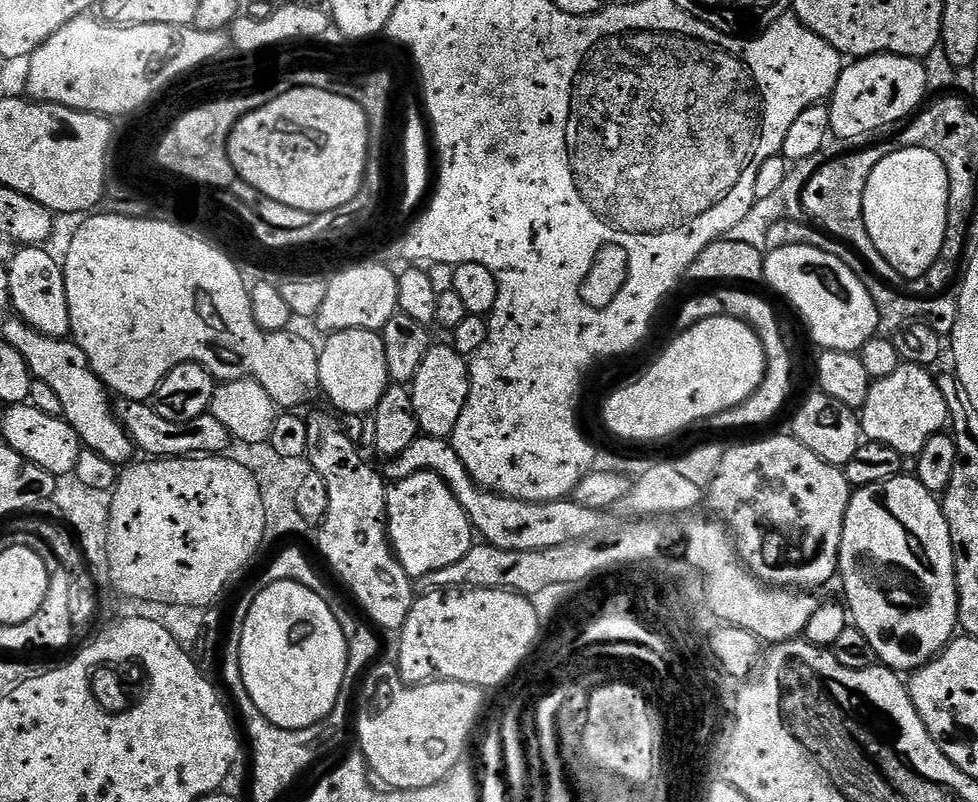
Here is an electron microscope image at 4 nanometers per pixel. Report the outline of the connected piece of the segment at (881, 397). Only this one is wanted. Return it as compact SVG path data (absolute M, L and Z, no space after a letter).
M901 363L890 378L875 381L858 419L863 432L871 443L885 444L898 450L901 456L919 456L932 436L939 436L949 423L946 398L937 377L931 376L927 367Z

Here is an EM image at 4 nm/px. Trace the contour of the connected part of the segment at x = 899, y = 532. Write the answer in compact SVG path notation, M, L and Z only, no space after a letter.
M895 476L886 482L871 484L853 491L852 501L848 503L846 518L842 526L842 542L840 543L840 567L838 581L844 587L843 603L846 605L851 623L862 634L866 634L866 642L876 651L876 659L883 667L892 669L897 674L911 674L924 667L933 656L940 655L957 635L960 619L960 599L956 593L956 554L952 548L950 526L944 517L941 501L922 482L913 476Z

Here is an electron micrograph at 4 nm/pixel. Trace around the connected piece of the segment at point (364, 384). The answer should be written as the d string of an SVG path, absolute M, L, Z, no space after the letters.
M342 330L341 332L331 333L325 340L328 341L325 342L324 348L322 344L322 347L319 349L320 365L318 366L318 374L320 375L320 386L323 395L328 395L329 402L333 404L331 407L333 409L341 408L341 410L336 409L341 413L375 413L382 394L390 386L383 335L380 332L371 332L370 330Z

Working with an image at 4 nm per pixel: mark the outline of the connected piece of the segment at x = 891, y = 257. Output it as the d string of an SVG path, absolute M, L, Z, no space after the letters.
M921 148L889 151L874 166L863 197L863 218L874 246L901 277L919 281L934 266L950 219L948 175L942 158Z

